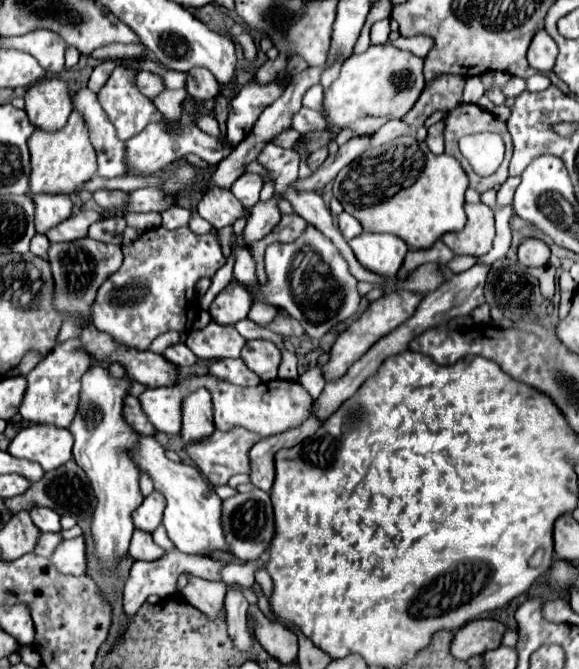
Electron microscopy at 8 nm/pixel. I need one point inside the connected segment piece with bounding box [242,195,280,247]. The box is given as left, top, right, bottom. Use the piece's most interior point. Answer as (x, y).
(264, 216)

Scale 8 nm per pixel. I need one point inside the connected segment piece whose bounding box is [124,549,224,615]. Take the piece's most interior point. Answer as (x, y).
(159, 577)

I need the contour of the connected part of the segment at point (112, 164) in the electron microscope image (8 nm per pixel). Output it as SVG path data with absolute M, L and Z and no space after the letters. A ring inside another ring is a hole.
M82 89L74 95L74 109L78 109L86 125L90 129L90 141L98 155L98 171L100 177L124 177L128 173L126 167L126 145L118 139L112 121L102 109L98 95L90 89Z

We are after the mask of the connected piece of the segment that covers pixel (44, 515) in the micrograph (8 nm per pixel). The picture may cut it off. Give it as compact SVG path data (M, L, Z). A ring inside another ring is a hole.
M34 507L30 511L30 517L40 531L50 531L50 533L60 531L60 515L48 507Z

